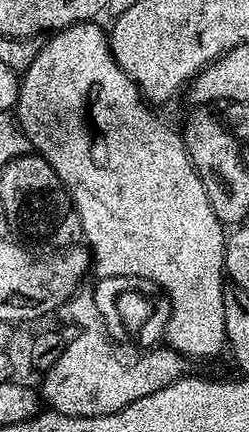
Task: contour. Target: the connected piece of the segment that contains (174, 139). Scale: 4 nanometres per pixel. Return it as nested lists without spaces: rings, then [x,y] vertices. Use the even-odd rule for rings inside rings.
[[[81,21],[69,25],[66,29],[59,29],[49,38],[50,42],[42,45],[40,55],[32,59],[32,67],[21,74],[18,83],[18,103],[16,106],[16,120],[22,128],[29,148],[37,156],[42,157],[56,171],[56,175],[66,186],[78,217],[82,221],[82,237],[92,254],[92,273],[95,278],[100,277],[143,277],[148,279],[151,286],[166,292],[170,300],[170,318],[166,321],[166,341],[169,348],[175,349],[187,359],[193,357],[218,357],[227,348],[226,328],[224,327],[224,251],[226,250],[227,230],[220,219],[216,219],[216,211],[212,211],[212,203],[208,203],[208,191],[204,191],[204,183],[200,183],[200,175],[190,162],[186,145],[182,142],[182,134],[177,128],[173,129],[166,121],[161,121],[153,113],[138,90],[138,85],[116,63],[110,50],[110,38],[105,28],[101,29],[94,21]]]

